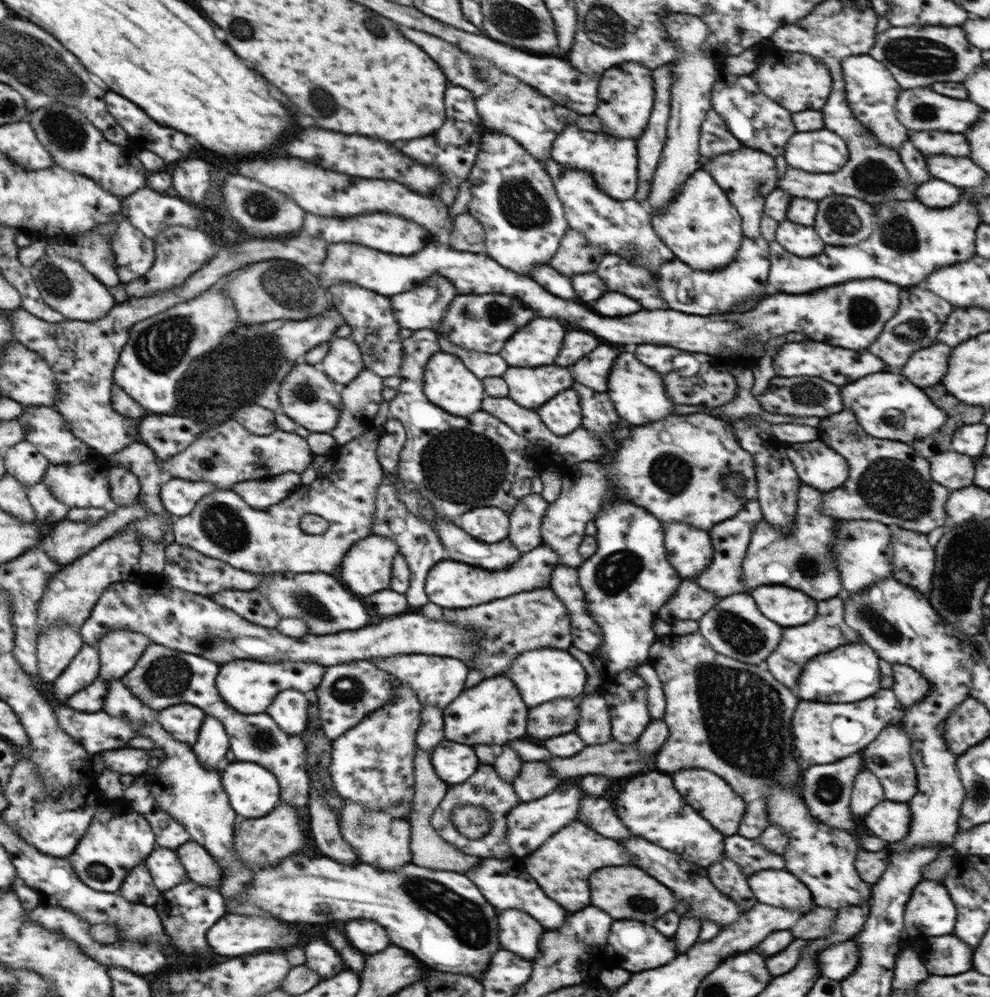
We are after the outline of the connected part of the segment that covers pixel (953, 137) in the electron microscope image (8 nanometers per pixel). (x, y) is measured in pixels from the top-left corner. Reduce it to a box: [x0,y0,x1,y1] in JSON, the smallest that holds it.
[909,132,970,156]

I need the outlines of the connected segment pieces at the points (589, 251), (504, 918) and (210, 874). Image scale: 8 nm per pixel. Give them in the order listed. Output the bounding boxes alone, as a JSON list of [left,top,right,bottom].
[[549,227,604,277],[497,908,545,960],[176,840,223,889]]

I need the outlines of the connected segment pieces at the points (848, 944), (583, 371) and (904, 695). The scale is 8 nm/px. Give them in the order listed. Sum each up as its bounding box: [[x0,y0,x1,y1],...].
[[816,939,861,980],[576,346,618,392],[890,663,932,708]]

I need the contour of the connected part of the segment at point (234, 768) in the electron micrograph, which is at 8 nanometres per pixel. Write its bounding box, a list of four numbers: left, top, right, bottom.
[220,760,281,818]

